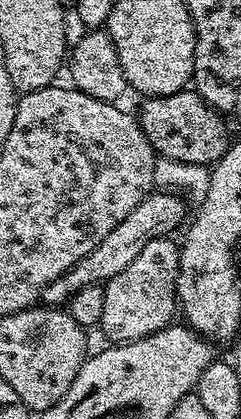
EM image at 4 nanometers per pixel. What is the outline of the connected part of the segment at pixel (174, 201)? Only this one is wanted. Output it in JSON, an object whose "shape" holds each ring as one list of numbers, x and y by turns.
{"shape":[[175,191,149,192,142,198,142,202,138,202,138,206,134,206,134,210,130,210,130,214,126,214,126,218,122,218,122,222,118,222,118,226,114,226,114,230,110,230,110,234,106,234,106,238,102,238,100,245,89,256,82,258,82,262,74,265,69,272,54,278,54,282,45,286,43,303,48,306,67,305,71,297,84,287,113,280,118,274,122,274,122,270,126,270,126,266,130,266,130,262,138,258,138,250,142,250,146,242,171,237,172,231,180,223,185,223,183,203,185,201]]}

